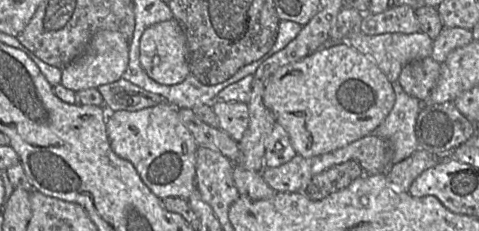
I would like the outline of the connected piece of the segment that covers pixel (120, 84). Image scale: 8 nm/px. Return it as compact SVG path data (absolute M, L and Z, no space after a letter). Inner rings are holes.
M124 78L97 89L104 99L106 119L115 111L138 111L167 102L163 96L146 91Z

